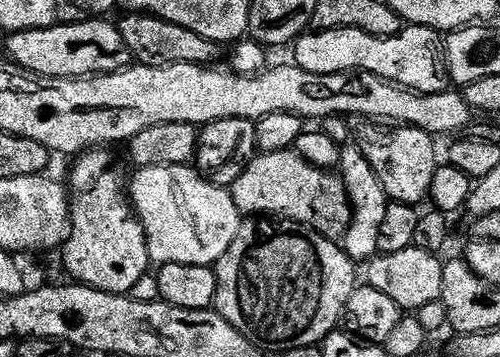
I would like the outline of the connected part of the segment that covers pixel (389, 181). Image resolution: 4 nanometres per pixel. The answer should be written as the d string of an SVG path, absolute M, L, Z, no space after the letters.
M398 125L394 134L380 134L373 130L359 139L363 156L371 164L375 176L383 184L390 200L402 202L414 208L429 198L429 189L435 180L439 165L434 135L423 132L418 126Z

